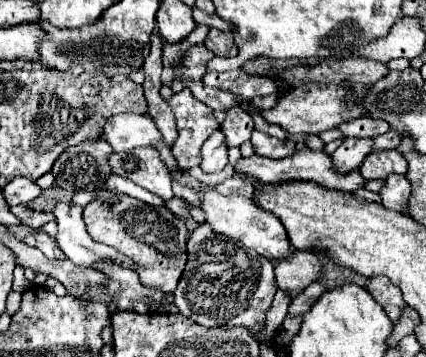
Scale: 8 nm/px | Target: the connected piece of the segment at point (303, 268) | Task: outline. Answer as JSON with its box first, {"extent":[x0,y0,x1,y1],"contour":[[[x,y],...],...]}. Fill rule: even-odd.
{"extent":[273,251,321,297],"contour":[[[293,251],[289,257],[281,261],[273,261],[277,285],[283,291],[289,291],[291,297],[301,293],[309,283],[319,279],[321,263],[309,251]]]}

